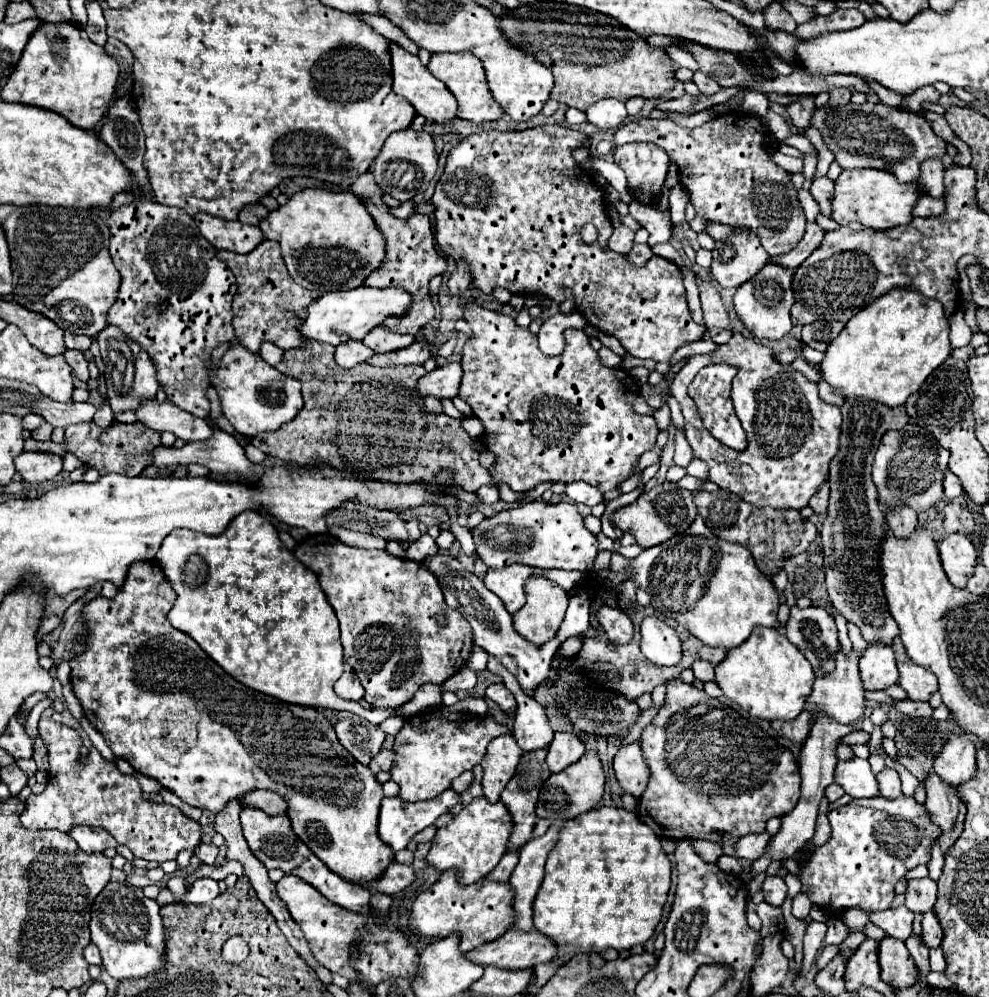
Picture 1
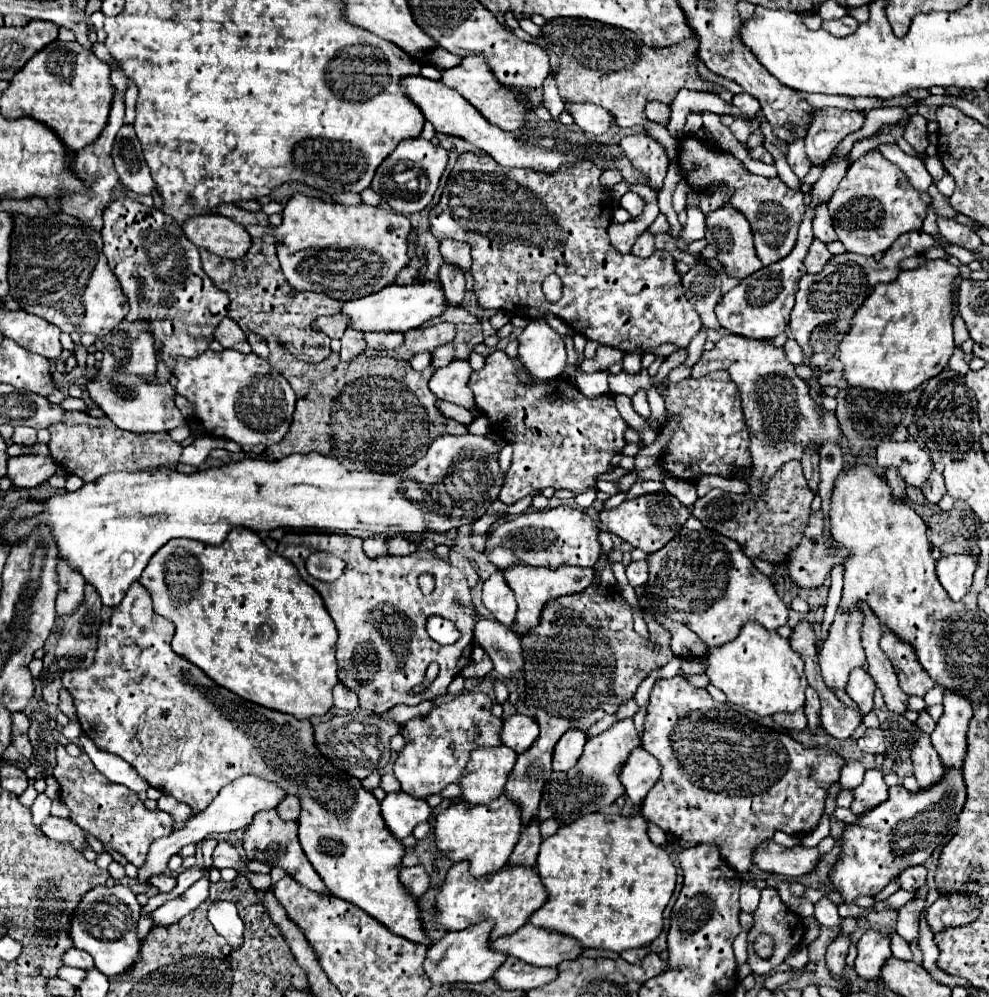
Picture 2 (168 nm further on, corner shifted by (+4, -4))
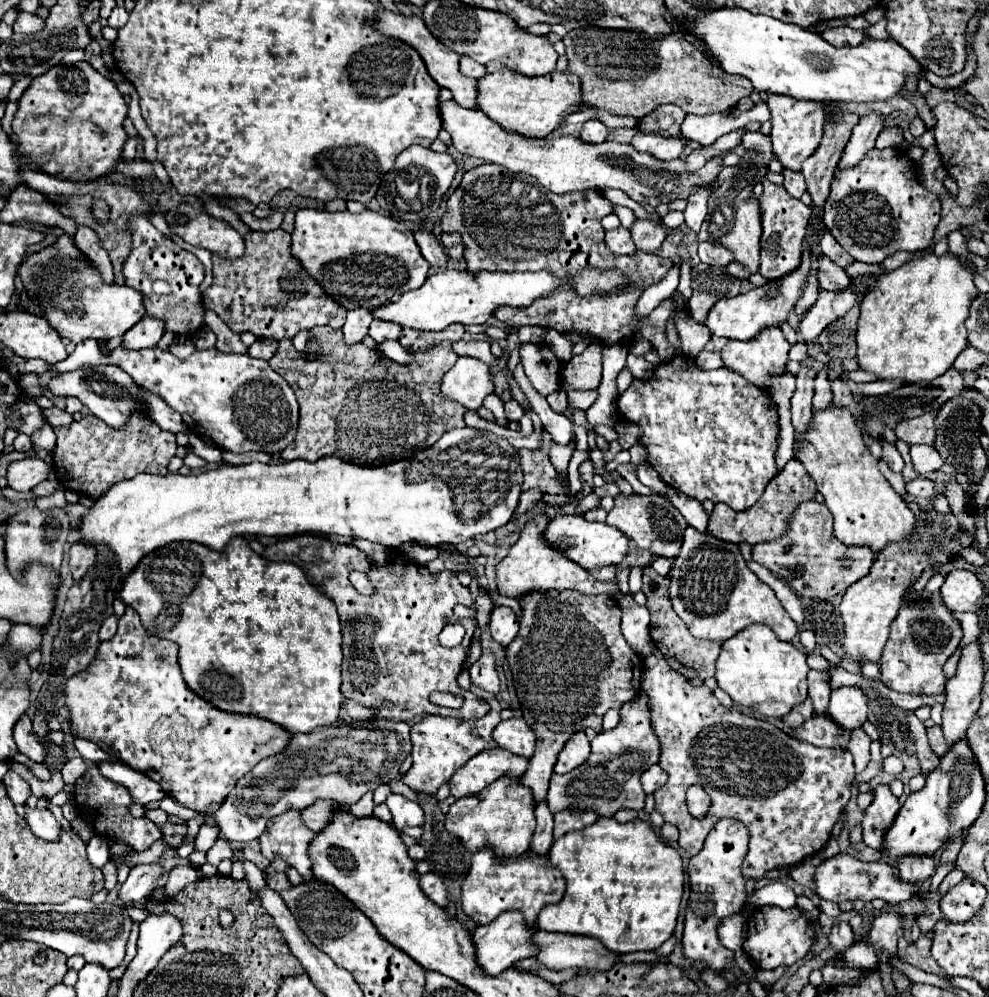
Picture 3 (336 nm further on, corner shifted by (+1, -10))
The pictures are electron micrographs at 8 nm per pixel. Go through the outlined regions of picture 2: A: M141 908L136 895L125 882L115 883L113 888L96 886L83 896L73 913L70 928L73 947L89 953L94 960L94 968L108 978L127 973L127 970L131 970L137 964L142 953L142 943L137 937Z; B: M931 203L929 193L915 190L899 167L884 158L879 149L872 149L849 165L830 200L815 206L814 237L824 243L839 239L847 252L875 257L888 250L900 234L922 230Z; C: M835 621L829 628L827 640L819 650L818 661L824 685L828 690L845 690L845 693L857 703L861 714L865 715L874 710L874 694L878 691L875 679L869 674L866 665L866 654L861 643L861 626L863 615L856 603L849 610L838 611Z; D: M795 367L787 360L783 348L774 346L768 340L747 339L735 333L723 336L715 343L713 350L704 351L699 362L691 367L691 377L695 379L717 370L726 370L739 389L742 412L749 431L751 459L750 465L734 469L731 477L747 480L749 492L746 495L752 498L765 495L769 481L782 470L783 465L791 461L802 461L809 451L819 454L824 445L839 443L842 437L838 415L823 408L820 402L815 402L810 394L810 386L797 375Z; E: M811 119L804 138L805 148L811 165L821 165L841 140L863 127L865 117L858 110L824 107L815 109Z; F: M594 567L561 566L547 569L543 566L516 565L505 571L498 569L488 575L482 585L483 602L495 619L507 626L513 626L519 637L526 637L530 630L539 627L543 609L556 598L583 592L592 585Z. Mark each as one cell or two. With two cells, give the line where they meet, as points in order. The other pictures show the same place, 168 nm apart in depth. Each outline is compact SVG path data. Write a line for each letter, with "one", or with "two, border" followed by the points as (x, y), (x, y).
A: one
B: two, border (828, 201), (827, 207), (834, 232), (838, 238)
C: two, border (864, 666), (856, 667), (848, 675), (845, 689)
D: one
E: one
F: two, border (504, 571), (504, 578), (515, 599), (515, 614), (512, 624)

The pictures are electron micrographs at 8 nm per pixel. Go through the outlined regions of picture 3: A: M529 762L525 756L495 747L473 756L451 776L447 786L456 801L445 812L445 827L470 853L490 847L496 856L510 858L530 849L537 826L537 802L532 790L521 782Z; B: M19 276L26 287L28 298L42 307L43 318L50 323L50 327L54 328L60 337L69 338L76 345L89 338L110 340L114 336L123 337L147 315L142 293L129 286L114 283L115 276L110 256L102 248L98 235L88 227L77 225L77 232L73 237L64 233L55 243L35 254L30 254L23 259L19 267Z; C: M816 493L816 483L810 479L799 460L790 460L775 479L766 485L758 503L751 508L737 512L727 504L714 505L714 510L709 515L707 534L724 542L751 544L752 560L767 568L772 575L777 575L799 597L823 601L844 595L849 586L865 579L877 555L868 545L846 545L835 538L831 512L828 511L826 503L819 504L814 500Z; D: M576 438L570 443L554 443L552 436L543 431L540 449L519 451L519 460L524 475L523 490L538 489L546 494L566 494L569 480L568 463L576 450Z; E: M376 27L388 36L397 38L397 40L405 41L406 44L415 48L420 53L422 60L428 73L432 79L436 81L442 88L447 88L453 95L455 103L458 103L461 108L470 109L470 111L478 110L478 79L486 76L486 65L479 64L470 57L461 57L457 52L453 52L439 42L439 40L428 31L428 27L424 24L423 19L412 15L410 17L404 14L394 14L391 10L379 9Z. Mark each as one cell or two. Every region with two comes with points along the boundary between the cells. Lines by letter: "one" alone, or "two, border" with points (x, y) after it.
A: two, border (520, 779), (508, 774), (502, 775), (480, 791), (456, 800)
B: two, border (73, 237), (74, 246), (97, 270), (100, 278), (105, 283), (113, 283)
C: two, border (813, 499), (805, 499), (793, 509), (786, 520), (785, 531), (776, 539), (751, 545)
D: two, border (555, 443), (549, 449), (549, 461), (555, 469), (557, 479), (567, 485)
E: two, border (461, 57), (459, 62), (460, 70), (466, 75), (477, 79)

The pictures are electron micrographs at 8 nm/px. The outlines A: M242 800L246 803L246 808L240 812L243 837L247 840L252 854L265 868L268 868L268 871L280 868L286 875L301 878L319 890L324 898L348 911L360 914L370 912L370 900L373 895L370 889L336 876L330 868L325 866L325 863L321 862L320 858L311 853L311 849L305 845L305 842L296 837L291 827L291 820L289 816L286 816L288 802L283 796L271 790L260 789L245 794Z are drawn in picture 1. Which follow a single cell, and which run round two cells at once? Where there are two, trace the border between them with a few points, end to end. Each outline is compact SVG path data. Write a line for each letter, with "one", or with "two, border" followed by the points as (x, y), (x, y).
A: two, border (246, 807), (258, 807), (272, 815), (285, 814)

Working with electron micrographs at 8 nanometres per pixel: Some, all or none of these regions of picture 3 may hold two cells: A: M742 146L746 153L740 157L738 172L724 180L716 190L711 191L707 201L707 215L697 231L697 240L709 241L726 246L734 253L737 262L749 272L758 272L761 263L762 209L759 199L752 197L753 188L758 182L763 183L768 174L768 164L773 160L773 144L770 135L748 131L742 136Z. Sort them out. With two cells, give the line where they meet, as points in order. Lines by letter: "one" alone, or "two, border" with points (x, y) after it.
A: one

